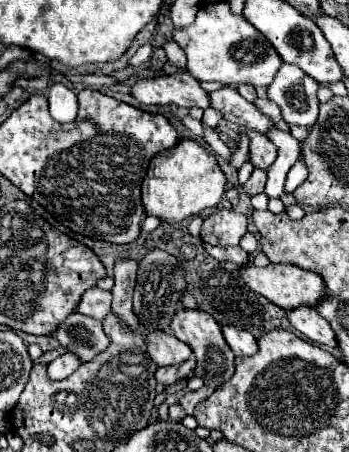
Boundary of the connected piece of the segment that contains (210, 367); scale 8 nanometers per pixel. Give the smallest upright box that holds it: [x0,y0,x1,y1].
[170,309,234,387]

